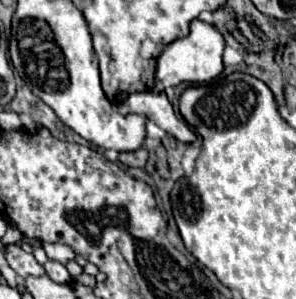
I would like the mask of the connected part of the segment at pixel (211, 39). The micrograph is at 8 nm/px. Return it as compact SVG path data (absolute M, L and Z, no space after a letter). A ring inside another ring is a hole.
M193 20L189 36L171 42L159 54L152 91L163 92L168 86L177 86L181 82L193 82L193 84L211 82L223 72L223 50L225 50L225 40L221 32L213 24L207 24L203 20Z

